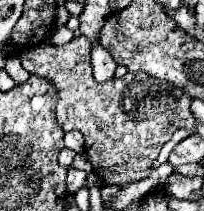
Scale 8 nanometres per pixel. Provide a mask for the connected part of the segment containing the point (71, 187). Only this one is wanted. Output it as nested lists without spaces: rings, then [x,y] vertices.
[[[70,168],[68,172],[70,172],[70,174],[66,176],[66,188],[68,188],[68,192],[70,192],[70,194],[74,194],[78,188],[82,188],[82,186],[84,186],[86,172],[80,172],[80,170],[74,170],[74,168]]]

